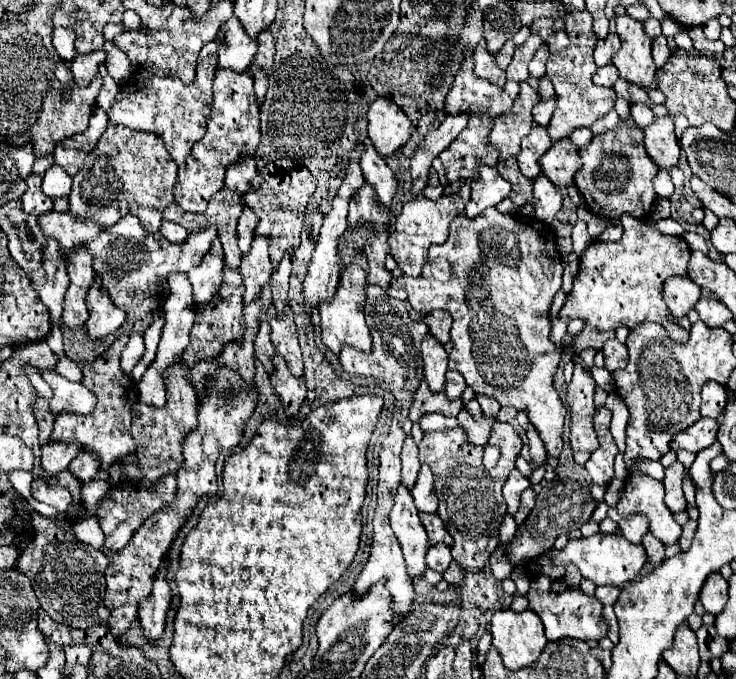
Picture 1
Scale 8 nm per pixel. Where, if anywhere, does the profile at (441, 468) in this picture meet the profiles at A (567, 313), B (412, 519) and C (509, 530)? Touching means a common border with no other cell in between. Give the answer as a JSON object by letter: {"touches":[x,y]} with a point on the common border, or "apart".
{"A":"apart","B":"apart","C":{"touches":[498,531]}}

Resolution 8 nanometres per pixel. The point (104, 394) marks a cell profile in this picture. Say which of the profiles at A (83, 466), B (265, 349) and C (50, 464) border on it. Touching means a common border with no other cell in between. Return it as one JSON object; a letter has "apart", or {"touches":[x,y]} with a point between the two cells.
{"A":{"touches":[93,455]},"B":"apart","C":{"touches":[69,442]}}

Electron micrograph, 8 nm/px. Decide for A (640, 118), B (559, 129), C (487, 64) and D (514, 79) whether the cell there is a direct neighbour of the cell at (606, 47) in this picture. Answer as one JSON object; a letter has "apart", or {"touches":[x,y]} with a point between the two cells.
{"A":"apart","B":{"touches":[593,56]},"C":"apart","D":"apart"}

